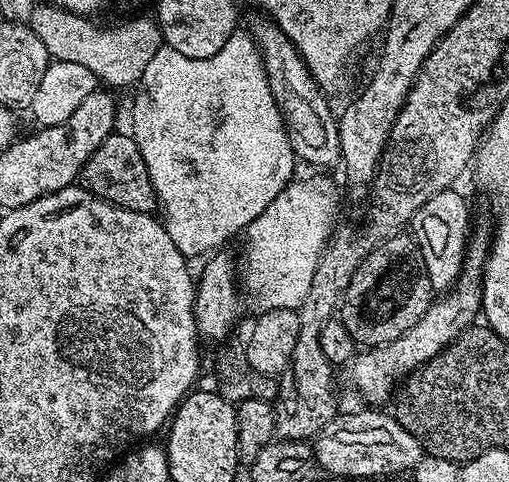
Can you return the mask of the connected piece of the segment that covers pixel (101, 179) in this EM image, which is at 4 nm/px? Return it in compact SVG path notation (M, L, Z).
M129 133L118 134L110 134L100 145L100 149L96 149L96 153L92 153L88 161L84 161L77 182L88 193L117 207L129 211L153 212L156 200L152 189L152 177L148 177L148 165L144 165L144 157L140 157L140 149L134 136Z

